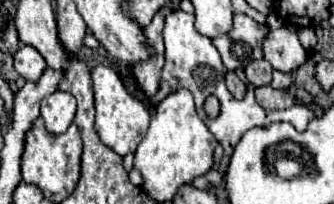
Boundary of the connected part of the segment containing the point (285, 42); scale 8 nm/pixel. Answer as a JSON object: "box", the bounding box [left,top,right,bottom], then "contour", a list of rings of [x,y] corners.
{"box":[262,25,308,73],"contour":[[[286,25],[268,31],[262,51],[264,51],[264,59],[274,69],[284,71],[284,73],[298,69],[308,57],[308,53],[298,41],[296,31],[290,31]]]}

